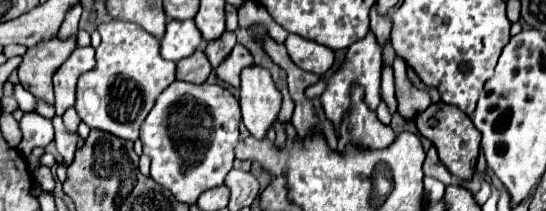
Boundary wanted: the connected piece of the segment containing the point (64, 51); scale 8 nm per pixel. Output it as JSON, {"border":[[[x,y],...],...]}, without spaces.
{"border":[[[75,37],[67,41],[51,39],[51,41],[43,41],[41,45],[35,45],[29,53],[23,55],[23,61],[19,65],[21,85],[35,97],[53,103],[51,77],[55,69],[59,69],[59,65],[73,53],[75,47],[77,47]]]}

